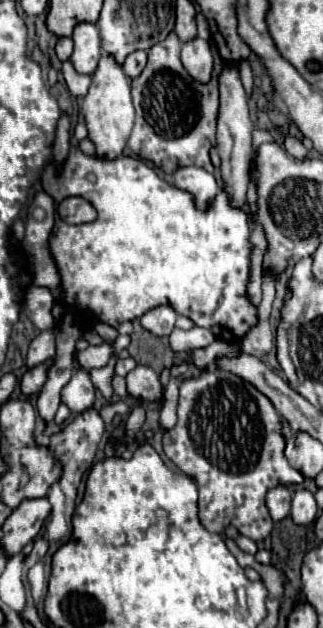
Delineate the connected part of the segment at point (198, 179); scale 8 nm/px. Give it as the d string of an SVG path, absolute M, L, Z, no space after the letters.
M197 166L179 168L173 174L173 184L179 190L187 190L195 198L195 206L199 206L199 210L207 210L207 202L211 202L211 198L221 190L215 176Z

